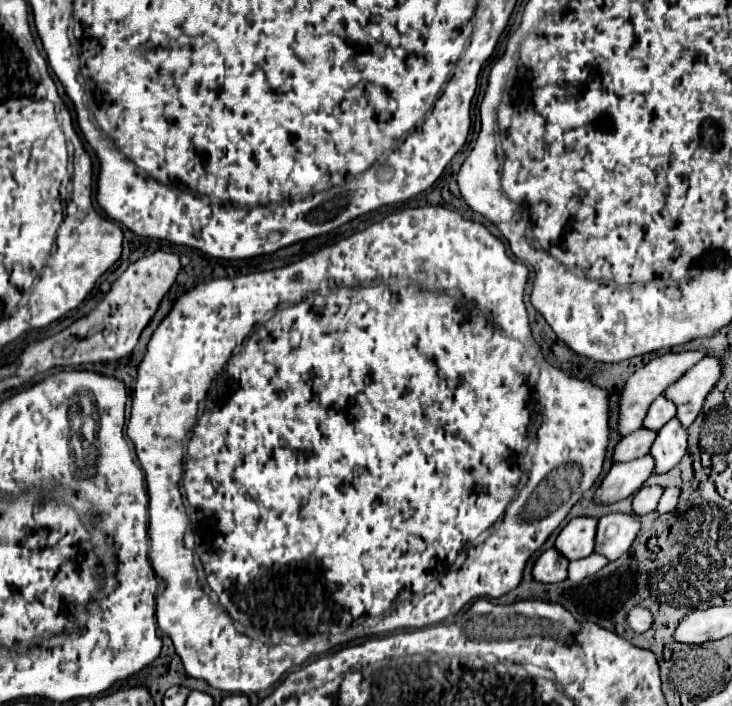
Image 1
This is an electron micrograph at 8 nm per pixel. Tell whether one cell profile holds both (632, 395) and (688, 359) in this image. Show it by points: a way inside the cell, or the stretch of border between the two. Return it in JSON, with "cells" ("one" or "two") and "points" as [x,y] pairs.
{"cells":"one","points":[[659,378]]}

